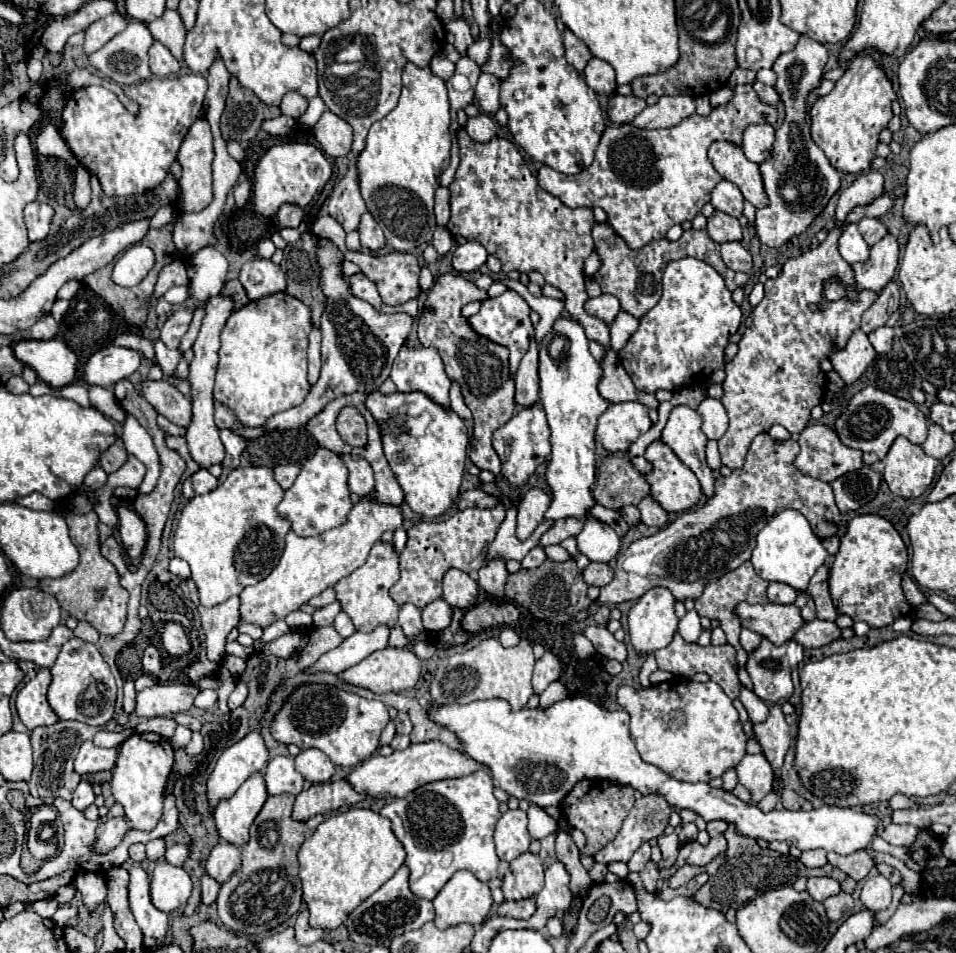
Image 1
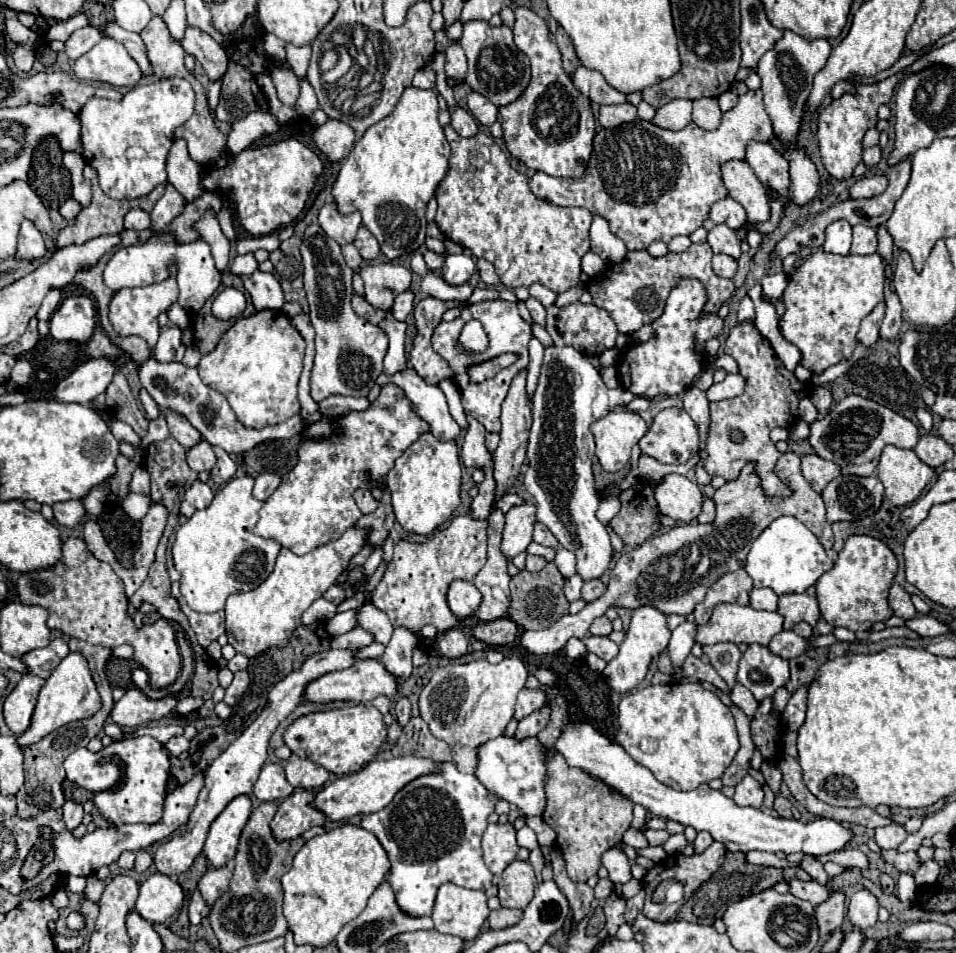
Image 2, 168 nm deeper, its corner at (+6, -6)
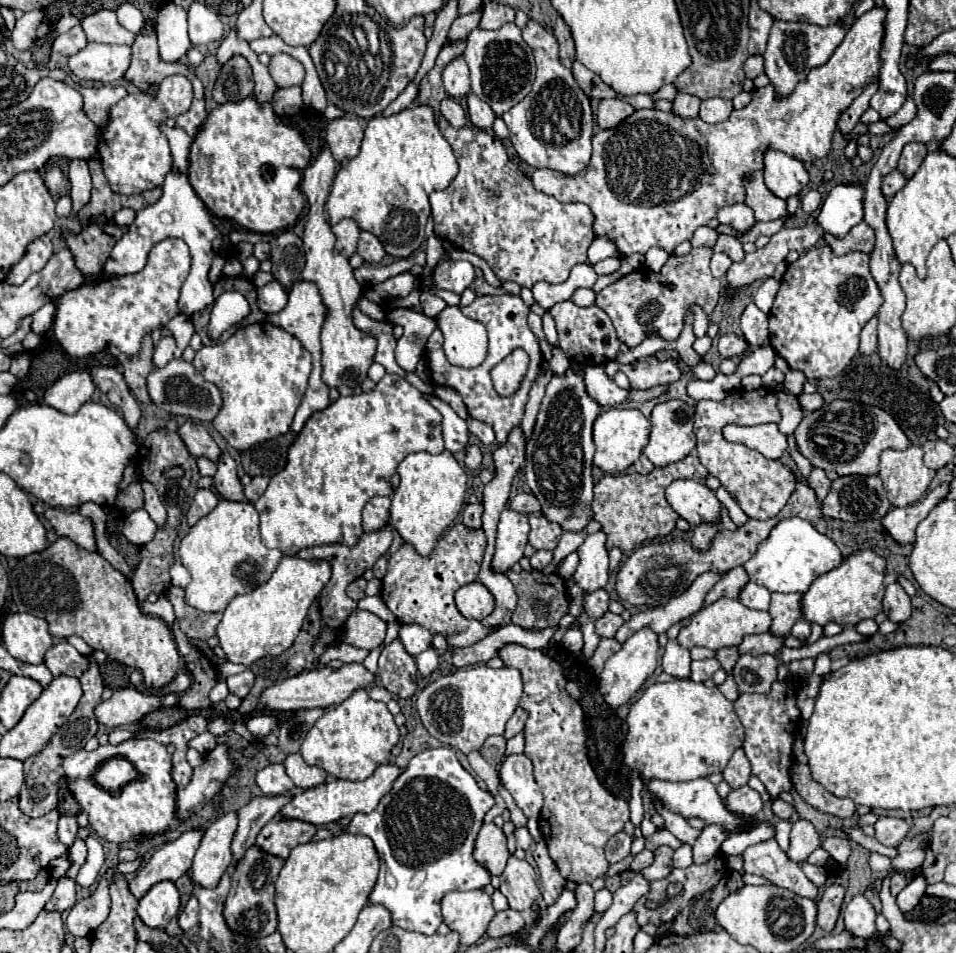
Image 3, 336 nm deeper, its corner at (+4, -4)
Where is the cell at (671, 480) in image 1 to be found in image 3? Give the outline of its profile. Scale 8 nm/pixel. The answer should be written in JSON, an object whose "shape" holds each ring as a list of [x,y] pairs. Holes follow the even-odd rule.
{"shape":[[[675,480],[667,488],[667,502],[691,526],[707,524],[707,522],[721,522],[721,502],[715,498],[715,492],[709,490],[705,484],[699,484],[695,480]]]}

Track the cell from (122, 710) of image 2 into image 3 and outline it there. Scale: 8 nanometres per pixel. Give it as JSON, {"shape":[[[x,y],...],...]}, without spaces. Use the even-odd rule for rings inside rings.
{"shape":[[[119,688],[109,700],[103,700],[95,708],[95,716],[99,724],[107,728],[117,728],[131,722],[139,722],[145,714],[157,710],[159,706],[161,700],[157,696],[141,694],[135,688]]]}

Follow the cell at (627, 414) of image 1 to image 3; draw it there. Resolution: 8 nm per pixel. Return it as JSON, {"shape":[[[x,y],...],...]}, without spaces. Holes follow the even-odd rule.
{"shape":[[[631,408],[603,410],[593,426],[593,442],[595,442],[593,464],[607,474],[625,472],[641,456],[641,450],[649,442],[649,432],[651,432],[651,424],[639,410],[631,410]]]}

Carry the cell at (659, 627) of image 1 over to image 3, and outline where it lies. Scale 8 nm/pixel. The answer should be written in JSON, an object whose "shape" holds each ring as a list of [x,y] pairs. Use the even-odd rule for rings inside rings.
{"shape":[[[643,628],[639,632],[635,632],[619,652],[615,652],[607,662],[603,672],[597,678],[597,686],[599,692],[603,694],[605,702],[611,708],[619,708],[625,706],[633,694],[643,686],[643,682],[655,672],[657,668],[657,652],[659,652],[659,644],[657,644],[657,634],[653,634],[651,628]]]}

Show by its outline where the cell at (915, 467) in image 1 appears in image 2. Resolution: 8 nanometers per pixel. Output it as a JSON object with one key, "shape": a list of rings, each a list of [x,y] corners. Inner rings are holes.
{"shape":[[[889,444],[883,448],[877,476],[885,486],[885,498],[895,506],[907,506],[921,496],[935,470],[921,462],[913,450]]]}

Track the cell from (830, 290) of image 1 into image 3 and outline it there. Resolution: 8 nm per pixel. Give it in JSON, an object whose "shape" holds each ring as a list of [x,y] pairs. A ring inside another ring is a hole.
{"shape":[[[829,246],[807,250],[795,262],[787,266],[781,278],[781,288],[775,296],[769,312],[769,342],[777,356],[781,356],[791,370],[801,370],[807,378],[821,380],[837,376],[857,354],[861,328],[877,314],[883,304],[877,282],[869,272],[869,256],[863,252],[851,252],[837,258]]]}

